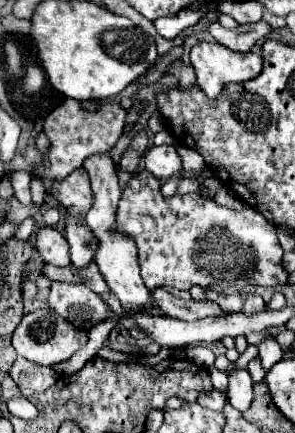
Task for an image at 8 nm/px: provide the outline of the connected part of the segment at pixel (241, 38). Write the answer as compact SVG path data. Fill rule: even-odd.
M260 21L256 25L242 25L234 31L224 29L220 23L214 23L208 31L220 45L224 45L236 53L248 53L248 51L252 51L256 41L264 39L272 29L264 21Z

